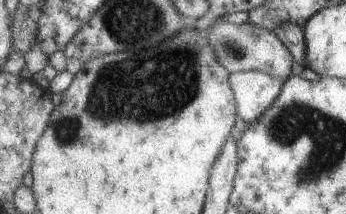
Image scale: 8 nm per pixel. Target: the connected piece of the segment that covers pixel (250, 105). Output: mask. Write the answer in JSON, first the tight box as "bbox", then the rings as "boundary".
{"bbox":[231,71,286,125],"boundary":[[[238,71],[231,74],[231,85],[239,102],[239,116],[248,124],[253,125],[267,112],[268,108],[279,100],[286,84],[282,77],[264,71]]]}

